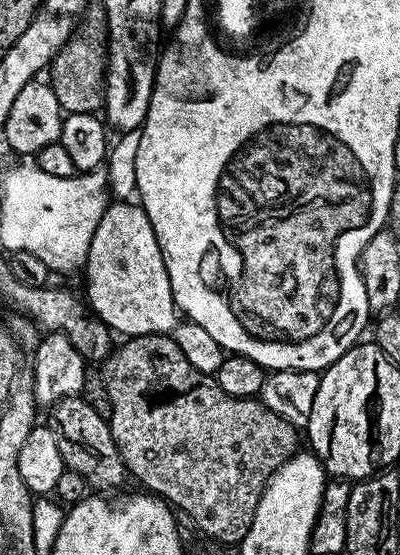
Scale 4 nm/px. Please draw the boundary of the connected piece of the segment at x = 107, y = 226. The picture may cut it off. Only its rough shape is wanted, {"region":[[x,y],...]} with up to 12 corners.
{"region":[[109,203],[82,275],[89,308],[130,338],[172,334],[215,374],[226,353],[180,314],[143,205]]}

